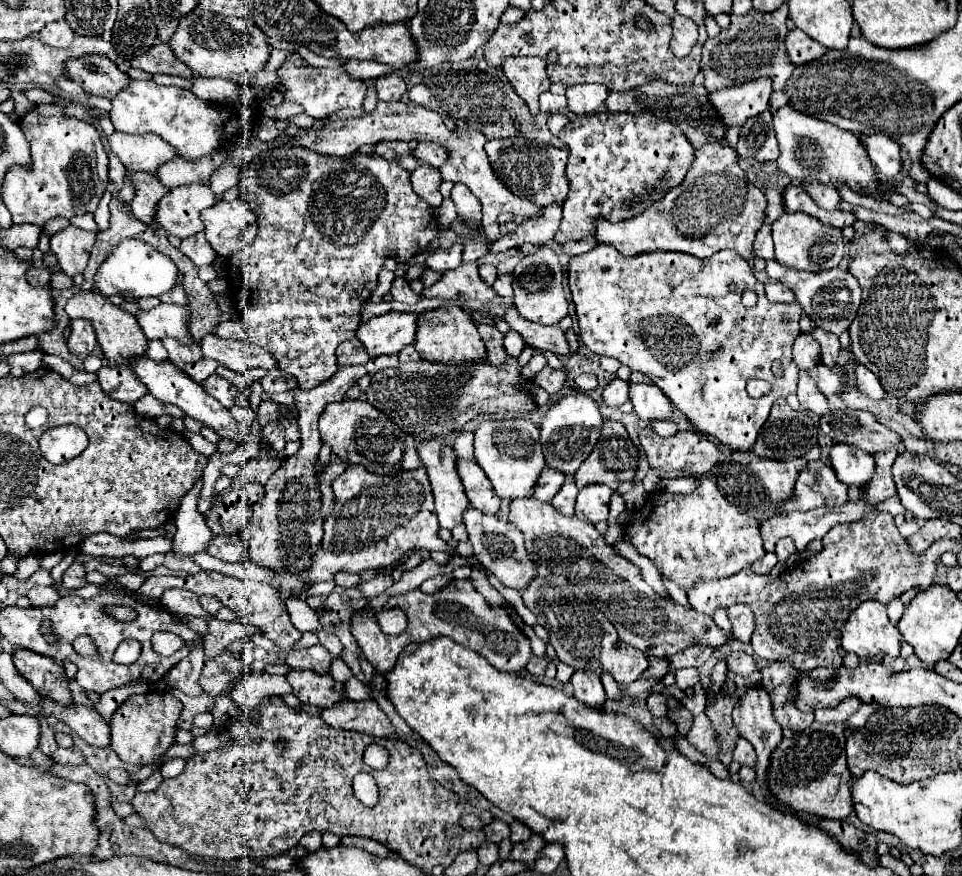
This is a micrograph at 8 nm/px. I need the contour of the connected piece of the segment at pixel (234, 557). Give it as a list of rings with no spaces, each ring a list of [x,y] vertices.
[[[217,535],[209,541],[207,551],[209,551],[209,555],[213,555],[221,561],[237,563],[237,561],[245,559],[247,543],[243,543],[243,539],[239,535]]]

